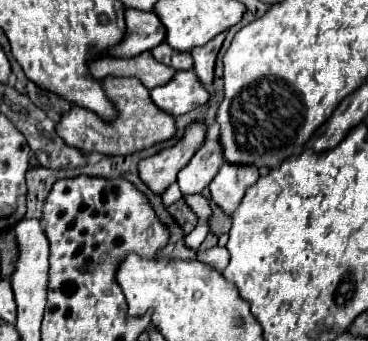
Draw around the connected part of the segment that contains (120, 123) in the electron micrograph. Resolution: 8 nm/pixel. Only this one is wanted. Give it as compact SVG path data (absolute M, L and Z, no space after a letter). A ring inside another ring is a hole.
M107 77L101 81L105 87L107 97L113 101L113 105L119 111L119 117L111 123L105 123L101 117L97 117L93 111L73 107L69 113L65 113L57 125L59 137L69 145L79 149L81 153L91 153L97 151L101 155L131 155L135 151L153 147L155 143L169 141L175 137L175 119L169 117L169 113L157 109L153 105L153 99L149 97L149 91L137 77L129 79L117 79L117 77Z

